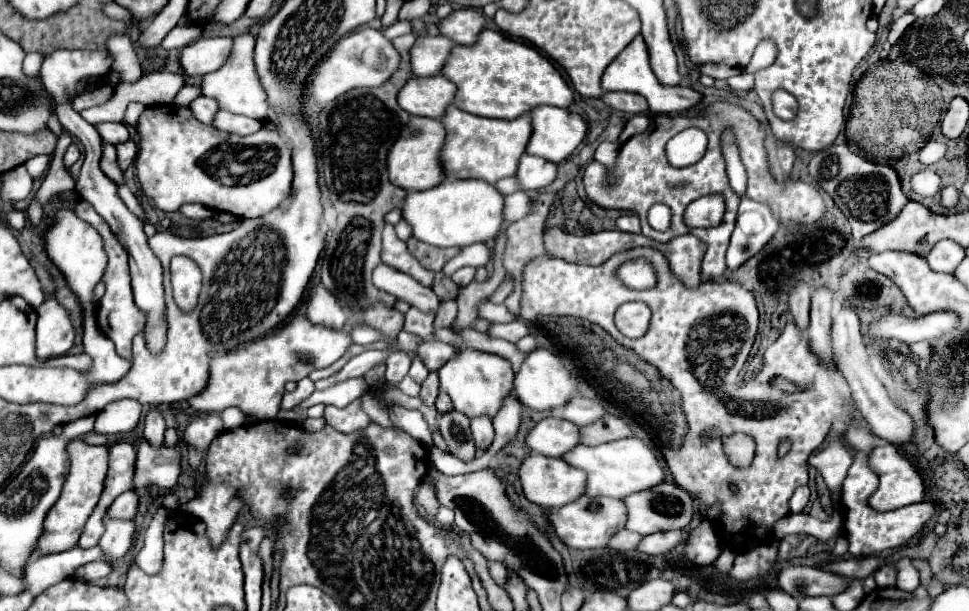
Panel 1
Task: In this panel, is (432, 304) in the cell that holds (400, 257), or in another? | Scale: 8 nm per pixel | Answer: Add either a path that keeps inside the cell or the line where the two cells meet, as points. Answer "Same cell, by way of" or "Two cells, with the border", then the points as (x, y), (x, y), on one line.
Two cells, with the border (382, 263), (397, 268), (429, 288)

